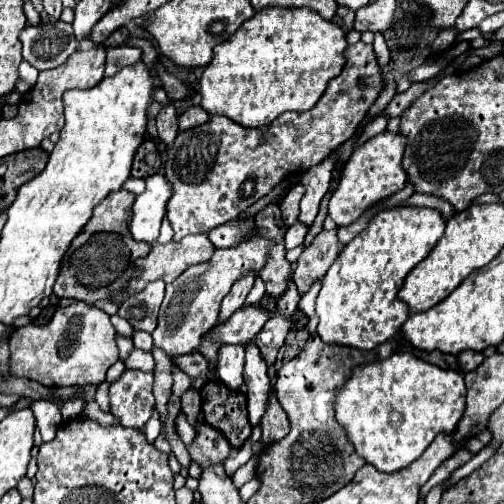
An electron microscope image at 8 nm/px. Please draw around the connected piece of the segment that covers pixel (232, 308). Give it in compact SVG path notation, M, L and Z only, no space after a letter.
M245 273L243 277L239 277L239 281L235 281L235 285L231 287L231 291L227 293L227 297L221 303L221 315L219 321L225 321L227 317L231 317L237 309L241 309L245 305L245 297L253 287L255 281L255 273Z

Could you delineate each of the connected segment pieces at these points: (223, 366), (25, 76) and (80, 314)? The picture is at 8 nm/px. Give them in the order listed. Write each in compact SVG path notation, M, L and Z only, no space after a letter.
M221 345L217 357L217 375L229 389L239 389L243 383L243 345Z
M23 61L23 63L19 65L19 79L21 79L21 81L25 81L27 85L35 85L37 75L39 75L39 71L35 71L35 67L33 67L31 63Z
M73 303L69 307L59 307L47 325L13 329L9 337L9 371L15 377L27 377L45 387L99 385L105 381L107 369L119 361L115 333L109 315L93 305Z

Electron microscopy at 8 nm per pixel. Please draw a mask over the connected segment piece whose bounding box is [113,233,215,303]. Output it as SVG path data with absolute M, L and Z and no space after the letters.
M201 233L201 235L187 235L187 237L183 237L183 241L179 241L179 243L177 243L177 241L169 241L169 243L165 243L165 245L155 243L153 249L151 249L151 253L147 255L147 259L143 257L143 259L137 261L137 267L141 269L141 273L129 281L125 293L115 293L115 299L113 299L113 301L117 303L119 299L131 297L133 293L141 291L147 283L151 283L151 281L155 281L155 279L163 279L165 283L175 281L187 267L197 265L197 263L203 263L203 261L209 261L213 251L215 251L215 247L213 247L213 243L209 241L209 237L207 237L205 233Z

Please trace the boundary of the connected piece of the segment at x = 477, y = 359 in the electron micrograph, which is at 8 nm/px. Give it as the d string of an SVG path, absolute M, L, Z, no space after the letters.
M463 351L459 353L459 365L461 365L461 371L473 371L477 365L481 365L483 361L483 353L479 351Z

